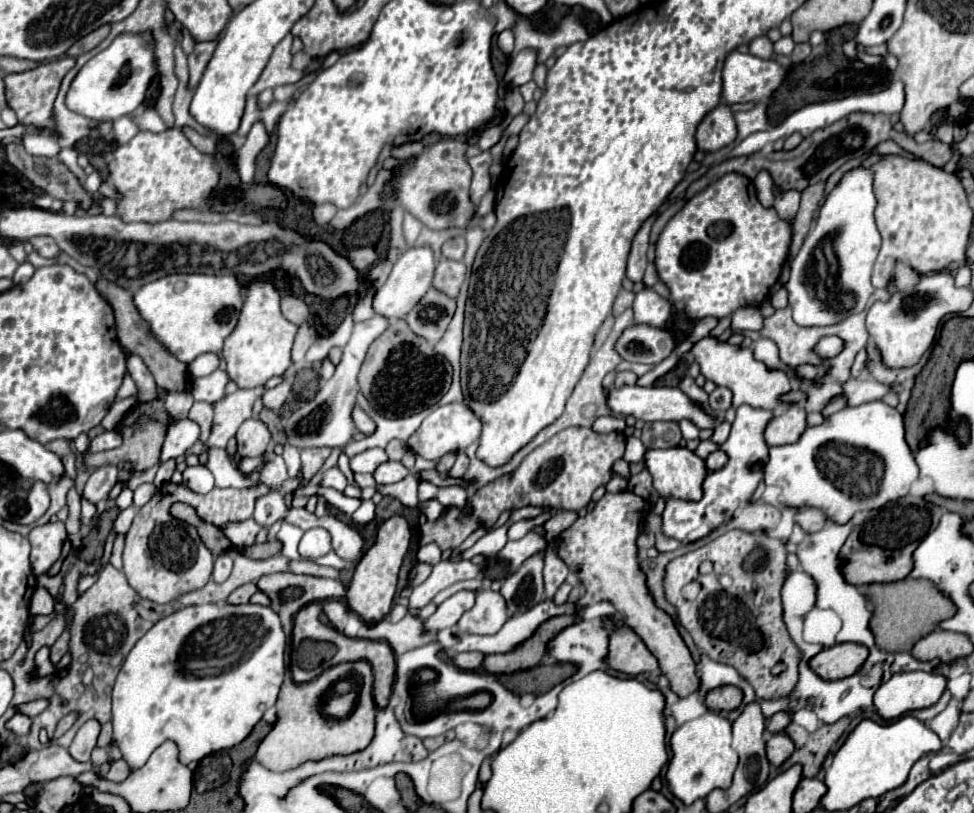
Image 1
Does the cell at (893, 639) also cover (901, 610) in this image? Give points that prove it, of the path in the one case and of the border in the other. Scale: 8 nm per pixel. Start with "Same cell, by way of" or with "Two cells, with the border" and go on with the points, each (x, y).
Same cell, by way of (896, 625)

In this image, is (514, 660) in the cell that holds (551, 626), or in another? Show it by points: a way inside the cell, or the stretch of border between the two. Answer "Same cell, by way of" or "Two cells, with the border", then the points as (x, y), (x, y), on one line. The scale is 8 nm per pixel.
Same cell, by way of (535, 647)

